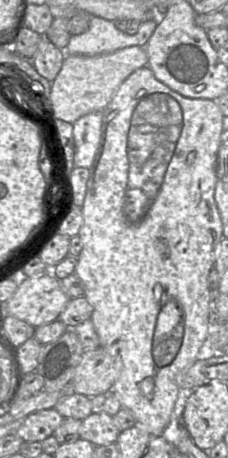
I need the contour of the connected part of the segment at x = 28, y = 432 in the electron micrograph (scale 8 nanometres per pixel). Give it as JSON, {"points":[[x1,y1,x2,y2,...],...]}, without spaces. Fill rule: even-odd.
{"points":[[55,409,41,410,27,416,16,434,23,442,42,442,53,436,63,420]]}

